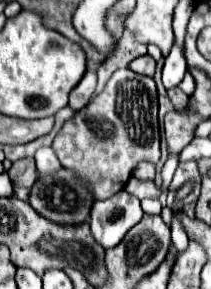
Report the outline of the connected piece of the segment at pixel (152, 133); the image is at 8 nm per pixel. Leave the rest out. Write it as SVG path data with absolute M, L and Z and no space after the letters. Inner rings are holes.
M130 68L116 70L104 92L98 94L88 106L78 110L74 118L62 126L52 148L60 164L64 168L72 168L84 182L88 182L98 200L116 194L128 182L136 160L152 160L156 164L160 158L158 98L154 80L132 72ZM128 130L132 130L132 140Z

